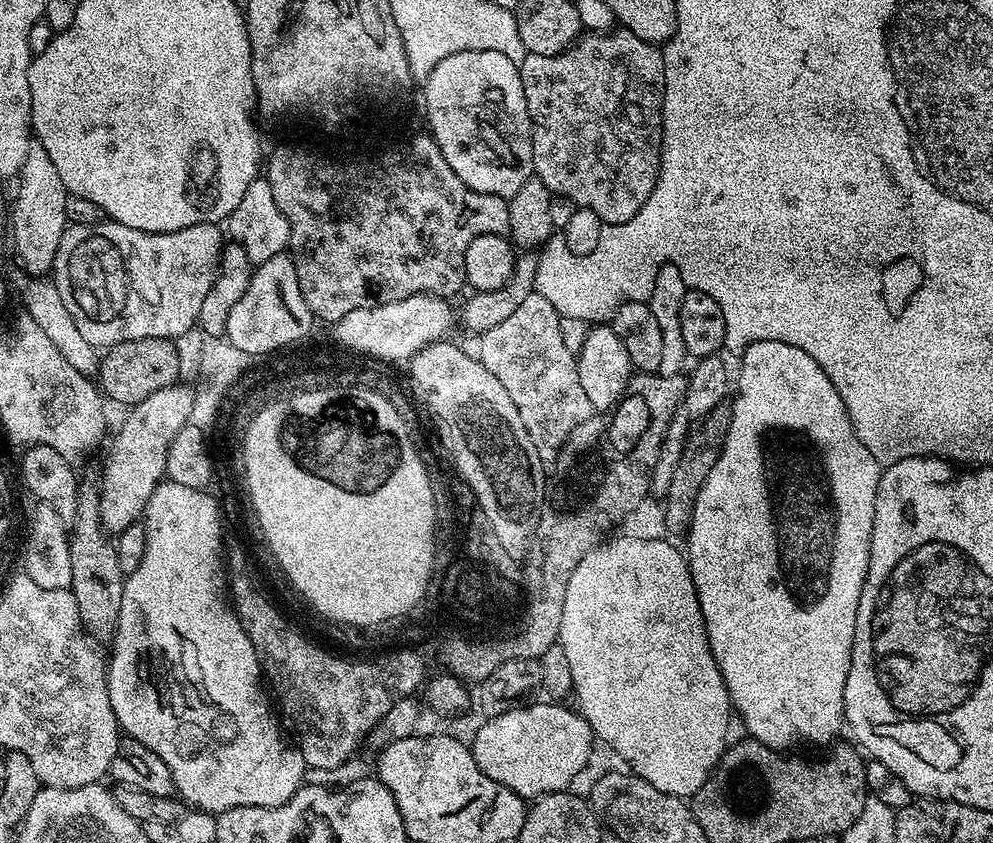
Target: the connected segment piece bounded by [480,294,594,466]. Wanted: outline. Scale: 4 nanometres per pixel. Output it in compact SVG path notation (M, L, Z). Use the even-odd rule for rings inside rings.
M533 294L510 318L482 333L480 361L502 382L514 406L518 406L522 426L526 426L526 434L530 434L530 442L534 442L545 466L555 465L564 443L571 440L572 431L580 424L588 424L594 416L590 398L586 398L578 379L577 356L570 354L562 342L560 318L546 298Z

